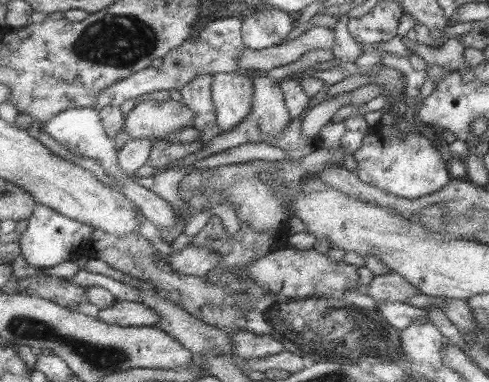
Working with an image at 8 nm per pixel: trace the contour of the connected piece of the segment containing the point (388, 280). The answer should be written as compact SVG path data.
M392 270L384 275L373 277L365 291L365 295L370 296L376 302L397 301L398 303L418 293L419 291L414 289L408 281L404 281Z

